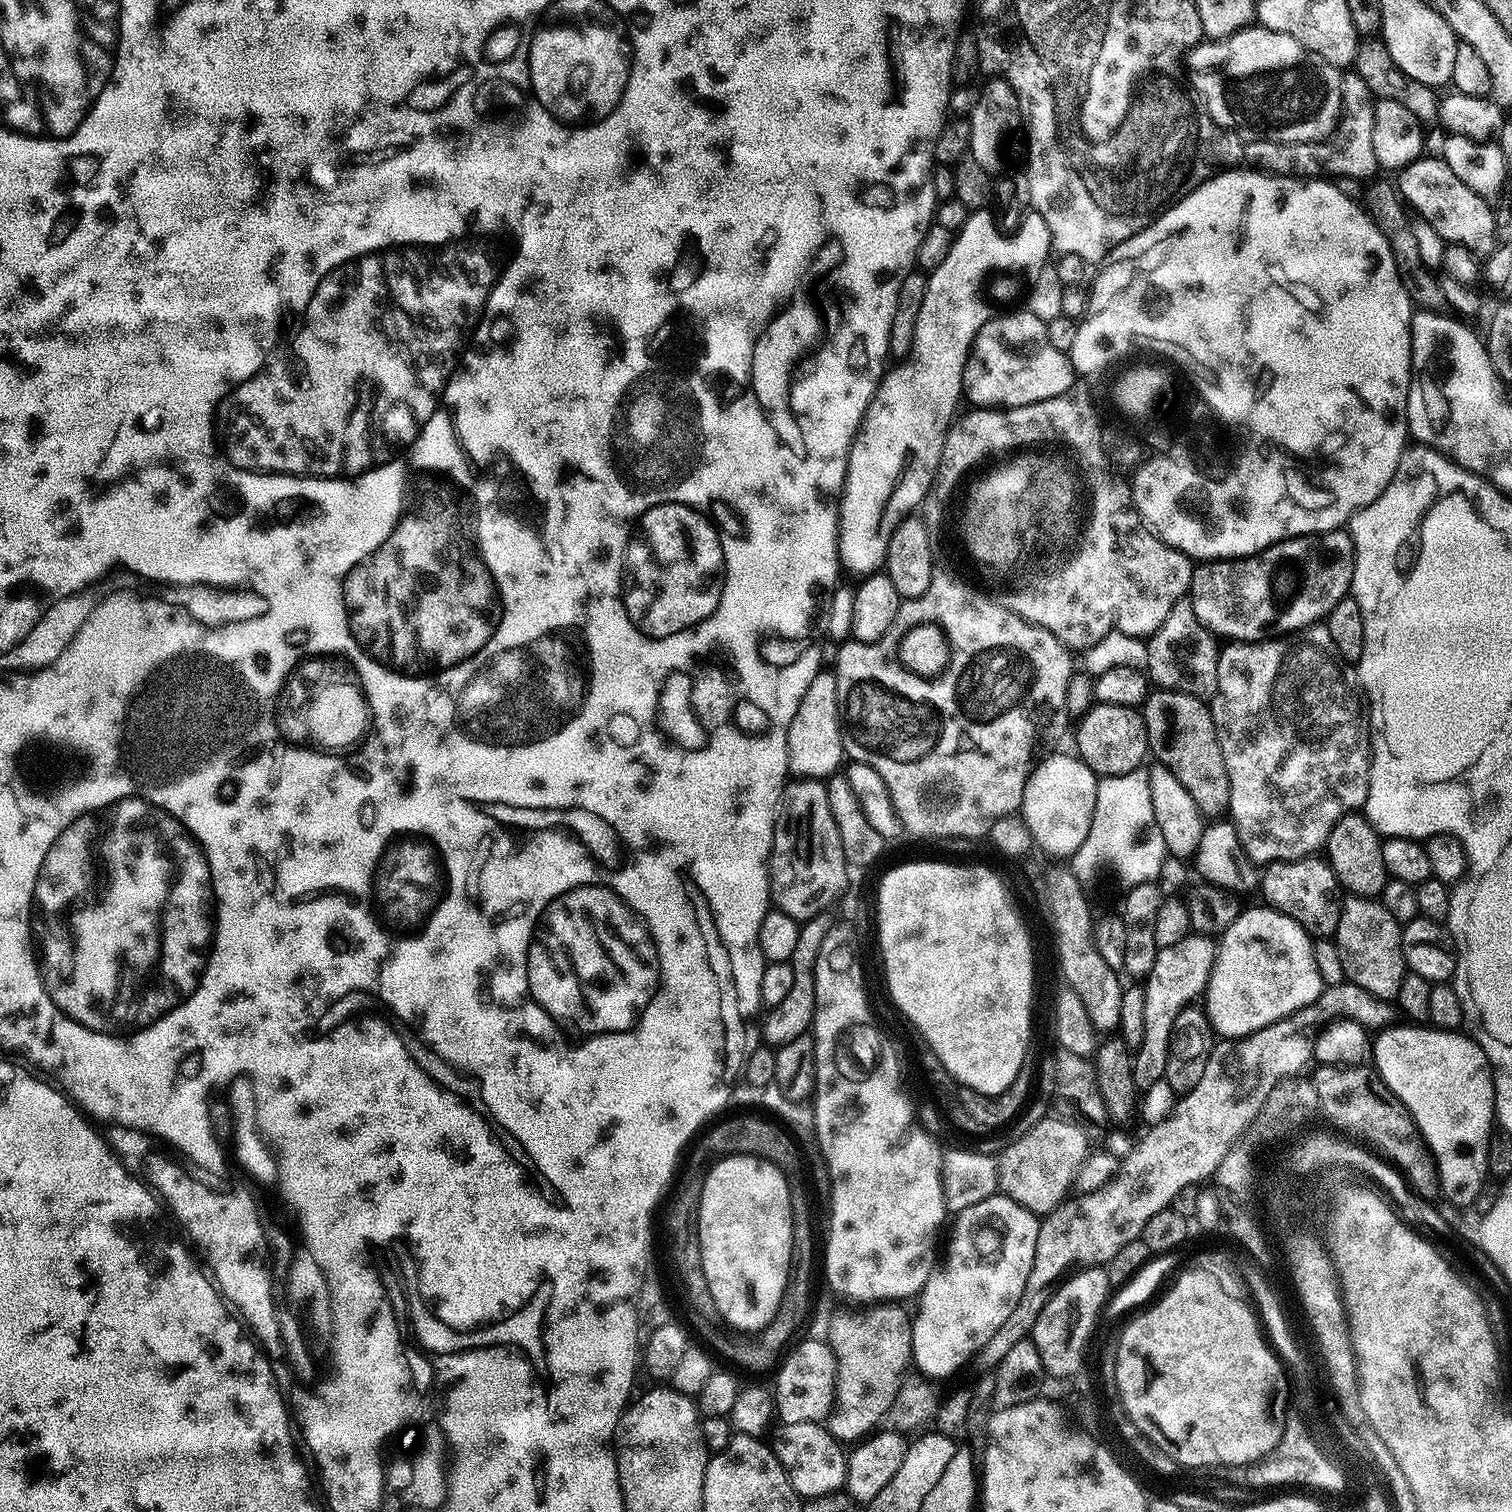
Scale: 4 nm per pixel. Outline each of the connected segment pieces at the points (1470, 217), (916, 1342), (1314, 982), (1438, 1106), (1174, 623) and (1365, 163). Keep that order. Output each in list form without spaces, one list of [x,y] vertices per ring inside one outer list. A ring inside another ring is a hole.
[[[1418,159],[1410,166],[1399,169],[1398,176],[1398,191],[1404,202],[1414,208],[1415,215],[1430,223],[1445,242],[1466,246],[1478,258],[1487,258],[1496,249],[1498,216],[1493,205],[1474,194],[1466,182],[1459,180],[1444,159]]]
[[[997,1194],[966,1210],[955,1213],[952,1233],[948,1236],[948,1253],[943,1253],[937,1267],[932,1269],[924,1289],[918,1294],[920,1305],[912,1316],[912,1359],[926,1373],[934,1376],[952,1376],[968,1359],[975,1357],[998,1334],[1002,1322],[1010,1318],[1022,1290],[1026,1290],[1026,1278],[1030,1278],[1032,1251],[1038,1242],[1040,1220],[1036,1213],[1024,1208],[1010,1197]]]
[[[1245,907],[1219,937],[1216,961],[1204,988],[1204,1013],[1213,1033],[1225,1040],[1254,1034],[1310,1006],[1326,987],[1314,963],[1314,940],[1308,931],[1277,908],[1259,907]]]
[[[1393,1026],[1375,1033],[1370,1044],[1370,1060],[1374,1071],[1393,1096],[1404,1103],[1418,1126],[1420,1137],[1435,1156],[1443,1199],[1448,1199],[1452,1206],[1472,1206],[1478,1190],[1489,1179],[1486,1150],[1490,1146],[1496,1120],[1492,1068],[1488,1065],[1486,1054],[1471,1035],[1460,1036],[1459,1031],[1442,1032],[1431,1026],[1400,1027]]]
[[[1191,599],[1179,600],[1170,610],[1166,622],[1158,626],[1156,633],[1147,637],[1148,667],[1146,675],[1157,689],[1174,686],[1178,692],[1178,682],[1186,684],[1186,694],[1207,701],[1218,690],[1218,658],[1221,645],[1211,630],[1202,626],[1192,609]]]
[[[1354,70],[1345,71],[1342,75],[1342,100],[1344,106],[1340,122],[1328,139],[1291,144],[1252,138],[1244,145],[1243,163],[1249,169],[1266,172],[1269,176],[1295,176],[1309,180],[1342,177],[1371,181],[1378,172],[1374,158],[1374,97],[1370,86],[1366,86],[1364,79]]]

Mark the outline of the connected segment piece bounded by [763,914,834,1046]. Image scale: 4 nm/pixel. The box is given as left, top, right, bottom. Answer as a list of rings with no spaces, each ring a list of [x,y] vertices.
[[[821,914],[803,921],[800,924],[798,943],[794,945],[794,954],[791,958],[794,970],[794,983],[786,993],[786,998],[778,1002],[778,1006],[767,1009],[768,1017],[764,1020],[764,1040],[768,1046],[779,1046],[786,1042],[794,1042],[794,1038],[809,1035],[816,1009],[816,995],[814,994],[814,966],[818,958],[818,950],[822,946],[822,938],[832,929],[834,920],[831,915]]]

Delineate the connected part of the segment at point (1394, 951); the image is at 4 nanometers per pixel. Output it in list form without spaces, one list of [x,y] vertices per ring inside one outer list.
[[[1345,895],[1340,905],[1340,917],[1334,939],[1338,958],[1342,958],[1345,981],[1354,986],[1362,986],[1362,990],[1370,990],[1370,994],[1378,998],[1395,1001],[1398,986],[1402,986],[1406,965],[1402,954],[1402,925],[1392,917],[1390,910],[1386,910],[1376,898]]]

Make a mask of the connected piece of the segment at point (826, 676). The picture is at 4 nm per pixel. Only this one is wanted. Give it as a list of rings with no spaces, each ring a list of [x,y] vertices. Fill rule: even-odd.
[[[822,670],[814,678],[814,682],[810,682],[806,694],[802,694],[802,702],[798,702],[798,714],[794,714],[788,727],[789,773],[793,777],[809,780],[833,775],[846,760],[840,729],[836,673],[832,670]]]

